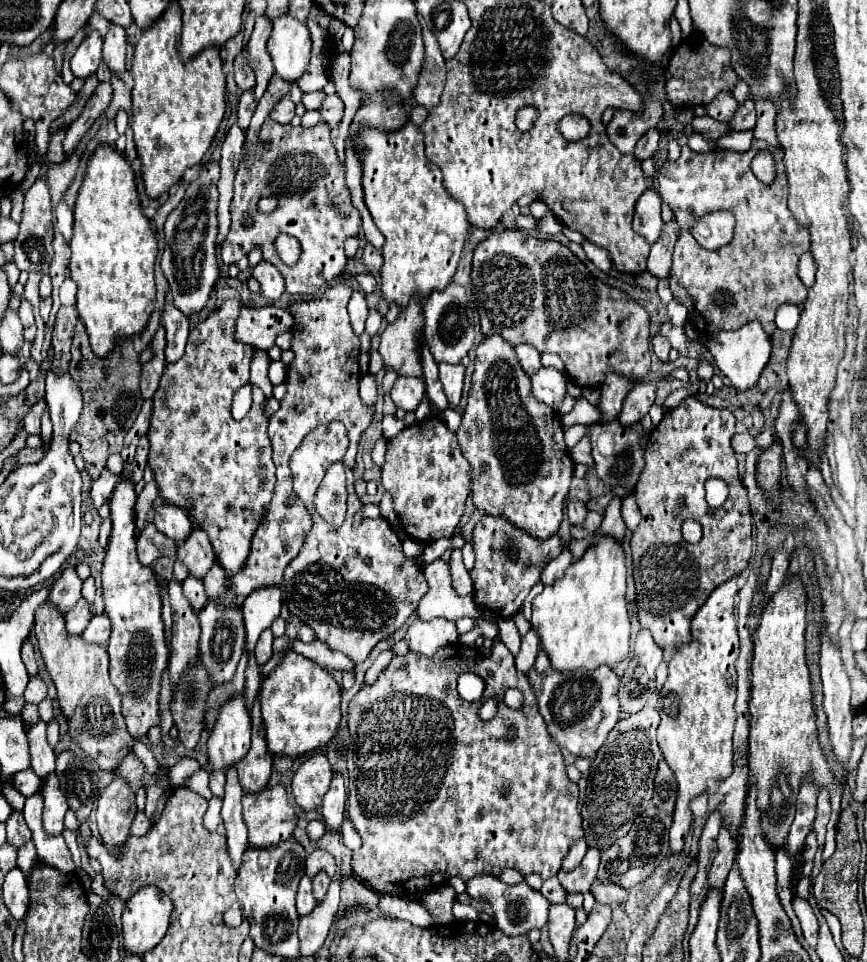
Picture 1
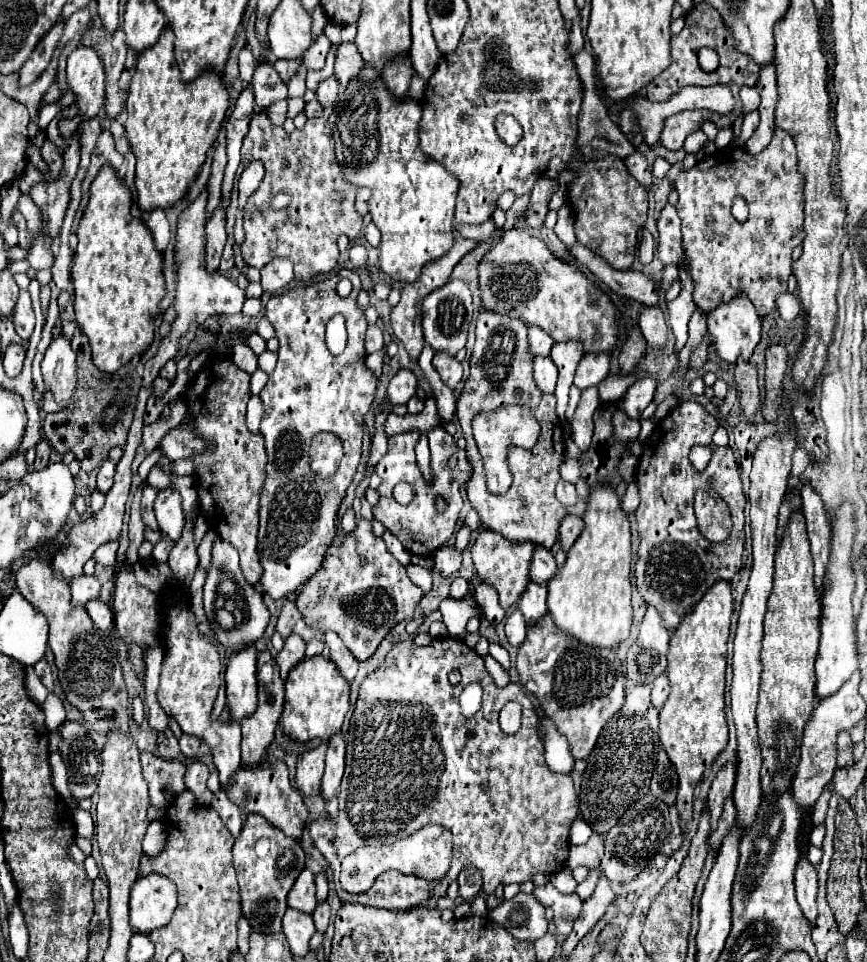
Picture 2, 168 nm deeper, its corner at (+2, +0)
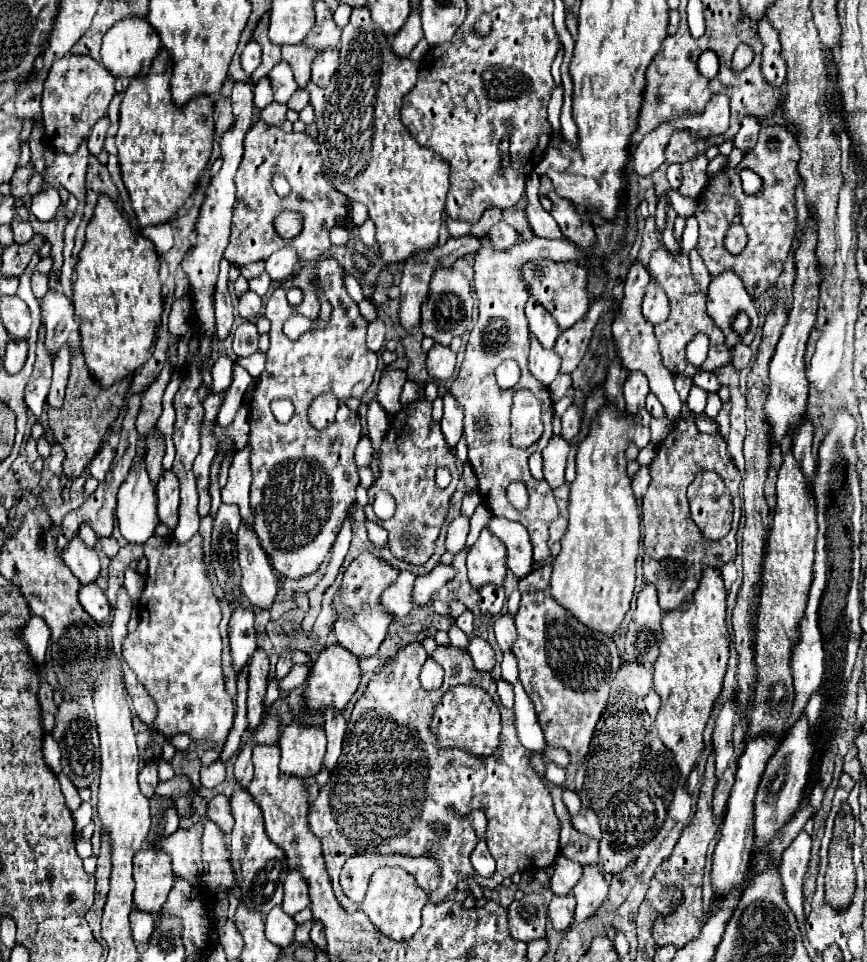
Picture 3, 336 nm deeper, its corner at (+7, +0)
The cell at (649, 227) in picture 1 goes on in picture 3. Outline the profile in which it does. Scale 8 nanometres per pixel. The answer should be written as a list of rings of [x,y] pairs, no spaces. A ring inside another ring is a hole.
[[[634,263],[628,271],[628,279],[626,279],[626,287],[624,287],[624,299],[620,303],[620,313],[616,315],[614,323],[612,323],[612,337],[614,337],[614,343],[616,343],[616,351],[624,363],[624,367],[628,367],[630,371],[642,371],[648,381],[650,381],[650,391],[660,399],[660,403],[664,405],[664,413],[670,421],[676,421],[680,419],[680,407],[682,407],[682,401],[674,389],[674,375],[664,369],[662,365],[662,357],[660,357],[660,351],[658,351],[658,339],[654,335],[654,327],[648,325],[648,321],[644,321],[642,317],[642,297],[644,297],[644,287],[648,285],[648,271],[642,263]]]

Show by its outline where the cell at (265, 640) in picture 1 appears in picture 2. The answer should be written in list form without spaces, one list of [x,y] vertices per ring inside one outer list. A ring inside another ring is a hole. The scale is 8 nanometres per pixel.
[[[259,651],[257,655],[257,685],[259,685],[259,695],[257,695],[257,711],[253,713],[253,717],[245,719],[241,723],[241,731],[243,731],[243,741],[241,741],[241,761],[247,769],[253,769],[257,765],[263,763],[267,749],[273,741],[273,733],[277,727],[277,719],[279,713],[283,709],[283,679],[279,677],[279,669],[275,659],[271,657],[269,651]]]

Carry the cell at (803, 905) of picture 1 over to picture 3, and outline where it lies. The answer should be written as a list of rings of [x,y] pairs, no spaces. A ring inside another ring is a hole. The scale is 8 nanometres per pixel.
[[[802,831],[792,845],[784,851],[780,861],[780,881],[784,889],[784,897],[788,901],[788,907],[796,915],[798,921],[804,921],[804,909],[802,909],[802,879],[808,869],[810,859],[810,835]]]

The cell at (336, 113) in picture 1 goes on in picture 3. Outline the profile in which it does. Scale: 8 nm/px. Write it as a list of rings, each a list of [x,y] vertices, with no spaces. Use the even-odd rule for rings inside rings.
[[[328,47],[318,51],[316,61],[312,63],[312,83],[326,87],[336,69],[338,69],[338,47]]]

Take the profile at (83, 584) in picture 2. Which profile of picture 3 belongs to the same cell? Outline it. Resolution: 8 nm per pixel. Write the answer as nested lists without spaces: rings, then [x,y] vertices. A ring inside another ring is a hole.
[[[74,537],[62,553],[64,563],[72,569],[72,573],[80,579],[82,585],[94,583],[100,573],[100,557],[96,549],[86,547],[86,543],[80,537]]]

